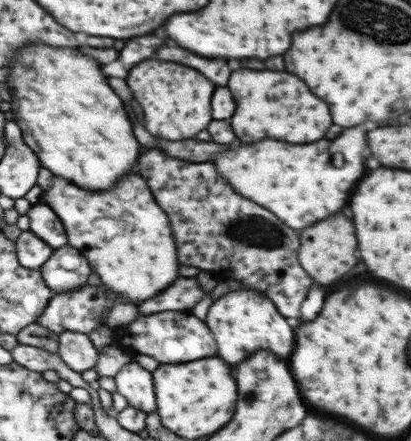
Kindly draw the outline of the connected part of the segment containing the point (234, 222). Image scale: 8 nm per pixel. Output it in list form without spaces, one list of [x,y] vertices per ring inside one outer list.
[[[152,149],[144,153],[144,159],[140,159],[138,173],[144,175],[148,183],[152,183],[152,191],[156,191],[160,207],[164,207],[164,211],[172,215],[172,227],[176,227],[176,239],[180,239],[178,251],[180,255],[184,255],[184,265],[192,265],[198,269],[234,269],[242,289],[253,290],[266,297],[281,316],[298,317],[298,307],[306,297],[312,279],[299,263],[300,237],[294,229],[284,225],[281,219],[272,215],[264,206],[234,193],[228,183],[218,175],[212,163],[198,162],[192,165],[172,156],[166,159],[164,153]]]

